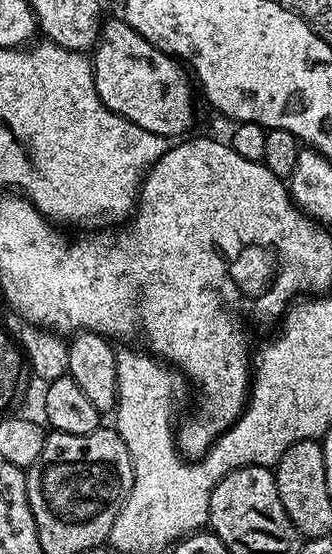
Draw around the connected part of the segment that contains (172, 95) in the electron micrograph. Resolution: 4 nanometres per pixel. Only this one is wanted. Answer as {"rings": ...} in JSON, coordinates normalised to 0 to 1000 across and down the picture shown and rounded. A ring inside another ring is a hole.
{"rings":[[[349,32],[328,43],[322,38],[304,49],[301,70],[271,106],[295,177],[307,177],[343,206],[404,220],[404,227],[428,227],[428,235],[452,235],[452,242],[542,249],[563,240],[554,236],[575,227],[578,208],[590,202],[578,190],[584,152],[569,132],[521,103],[440,76],[440,69],[370,32]]]}

